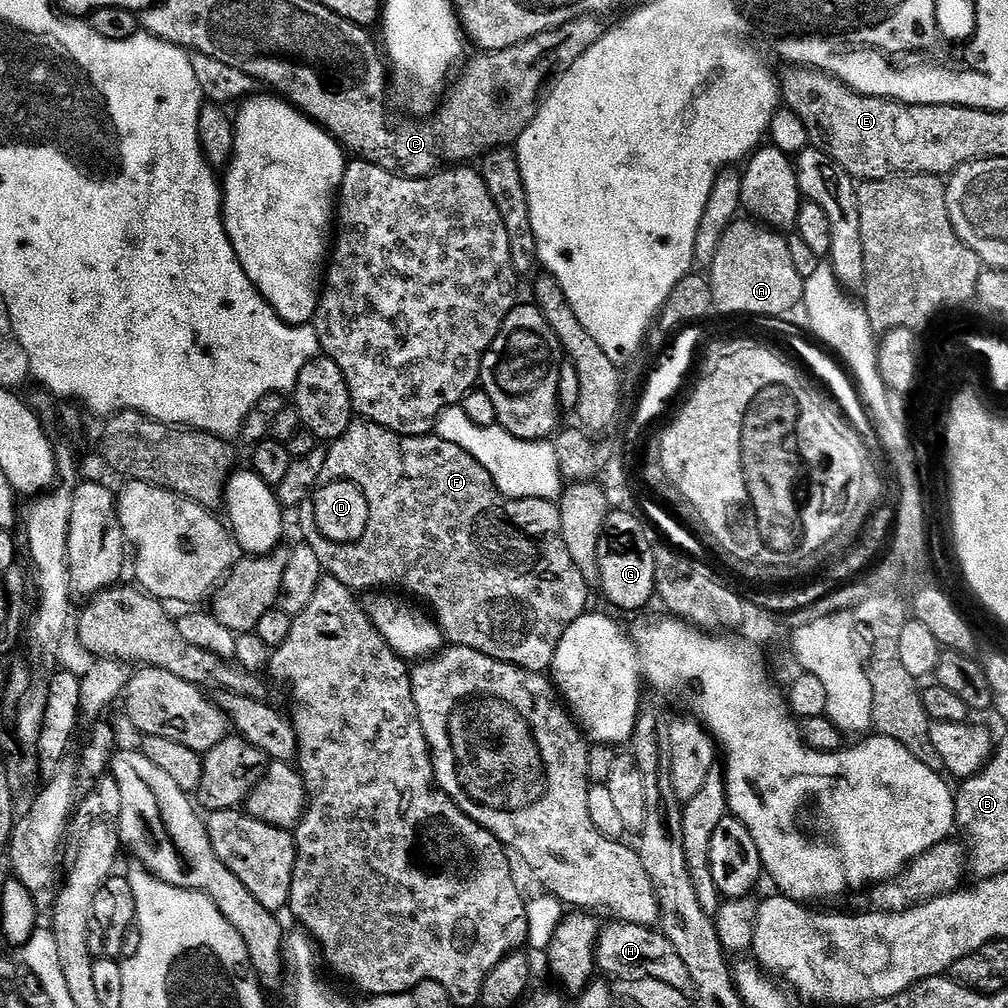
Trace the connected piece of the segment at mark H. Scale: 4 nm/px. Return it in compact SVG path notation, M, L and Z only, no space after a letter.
M605 923L601 927L596 942L596 961L601 973L609 972L604 974L616 976L615 978L666 982L683 993L693 987L692 975L686 968L686 962L682 960L682 954L678 954L663 931L637 924L611 923Z

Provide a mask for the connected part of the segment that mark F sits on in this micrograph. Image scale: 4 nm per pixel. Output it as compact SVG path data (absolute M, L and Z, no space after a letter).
M361 419L359 422L352 423L337 440L331 441L329 448L332 449L329 450L328 457L322 460L323 475L339 474L345 478L355 478L358 486L362 486L362 490L366 490L366 502L370 502L370 526L364 537L358 541L358 547L355 549L355 551L357 550L357 564L352 568L352 577L347 577L348 587L353 590L405 588L406 591L413 592L418 599L425 600L432 607L431 615L441 629L465 628L466 631L472 632L471 643L476 646L486 646L487 651L494 654L496 659L504 660L507 664L516 664L519 668L525 668L531 672L547 673L551 669L552 659L562 634L566 634L569 626L579 616L583 616L589 607L590 585L583 580L582 571L578 570L578 566L574 564L570 550L567 549L566 542L563 540L559 507L551 500L540 500L537 497L516 499L504 496L495 484L491 473L481 461L475 460L462 446L458 446L454 442L446 442L435 434L401 436L399 432L391 432L386 426Z

